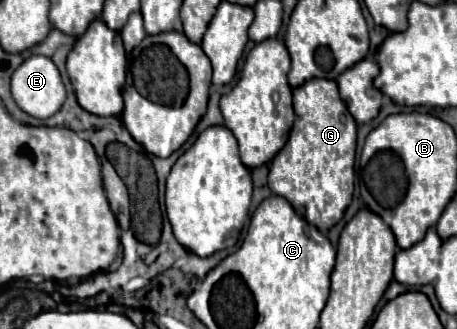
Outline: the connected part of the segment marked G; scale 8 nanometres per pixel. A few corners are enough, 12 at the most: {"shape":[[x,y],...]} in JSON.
{"shape":[[332,79],[294,89],[268,187],[326,233],[354,191],[356,121]]}

